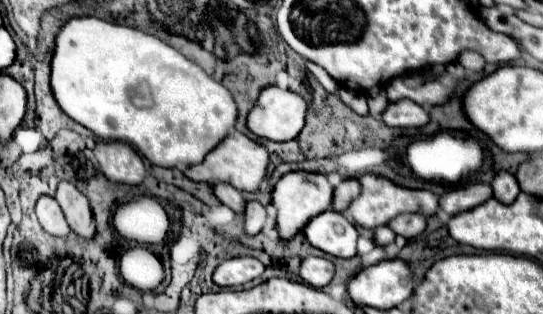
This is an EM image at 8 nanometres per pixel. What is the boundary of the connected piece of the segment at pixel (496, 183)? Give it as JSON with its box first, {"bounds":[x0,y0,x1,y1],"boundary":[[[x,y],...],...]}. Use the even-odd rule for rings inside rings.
{"bounds":[492,171,520,203],"boundary":[[[500,171],[492,181],[492,191],[500,203],[512,203],[518,197],[520,187],[514,175],[510,175],[508,171]]]}

